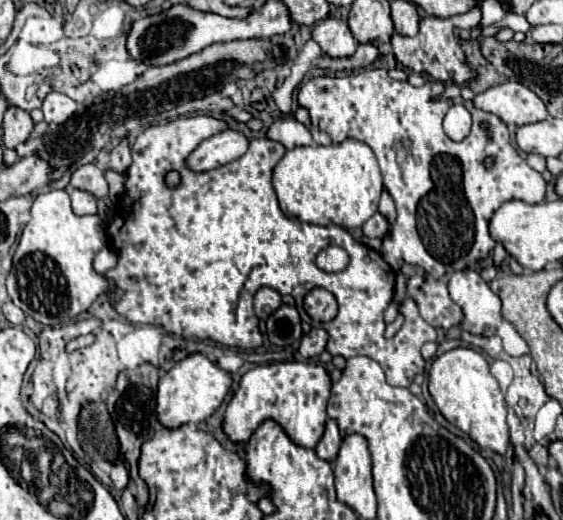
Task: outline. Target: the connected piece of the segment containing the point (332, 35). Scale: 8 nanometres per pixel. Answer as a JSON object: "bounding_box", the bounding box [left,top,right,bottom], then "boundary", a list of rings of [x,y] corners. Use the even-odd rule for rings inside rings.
{"bounding_box":[312,18,358,58],"boundary":[[[326,18],[318,22],[312,30],[312,40],[320,46],[320,50],[330,58],[352,56],[358,48],[348,24],[338,18]]]}

